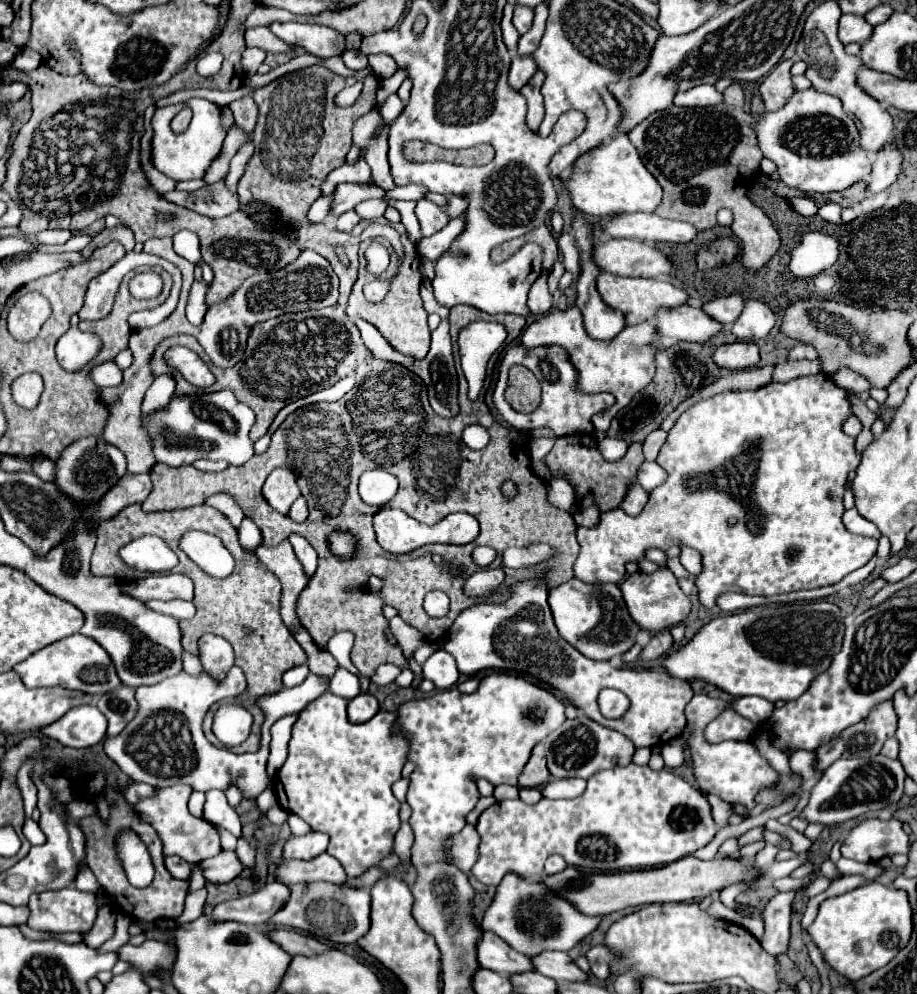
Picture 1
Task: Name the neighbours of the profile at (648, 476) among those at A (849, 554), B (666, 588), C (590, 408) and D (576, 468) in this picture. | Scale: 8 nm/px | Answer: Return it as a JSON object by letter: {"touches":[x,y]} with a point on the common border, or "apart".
{"A":{"touches":[666,473]},"B":"apart","C":"apart","D":{"touches":[638,470]}}

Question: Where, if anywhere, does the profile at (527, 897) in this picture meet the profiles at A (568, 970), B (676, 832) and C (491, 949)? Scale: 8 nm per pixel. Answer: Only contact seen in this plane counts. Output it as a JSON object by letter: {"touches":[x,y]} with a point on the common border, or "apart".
{"A":{"touches":[549,950]},"B":{"touches":[518,875]},"C":{"touches":[508,944]}}

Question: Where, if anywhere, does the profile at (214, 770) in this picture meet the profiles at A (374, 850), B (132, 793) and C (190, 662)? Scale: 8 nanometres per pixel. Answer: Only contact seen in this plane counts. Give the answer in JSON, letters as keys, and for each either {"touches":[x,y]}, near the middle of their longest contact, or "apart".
{"A":{"touches":[313,699]},"B":{"touches":[144,783]},"C":{"touches":[192,675]}}

